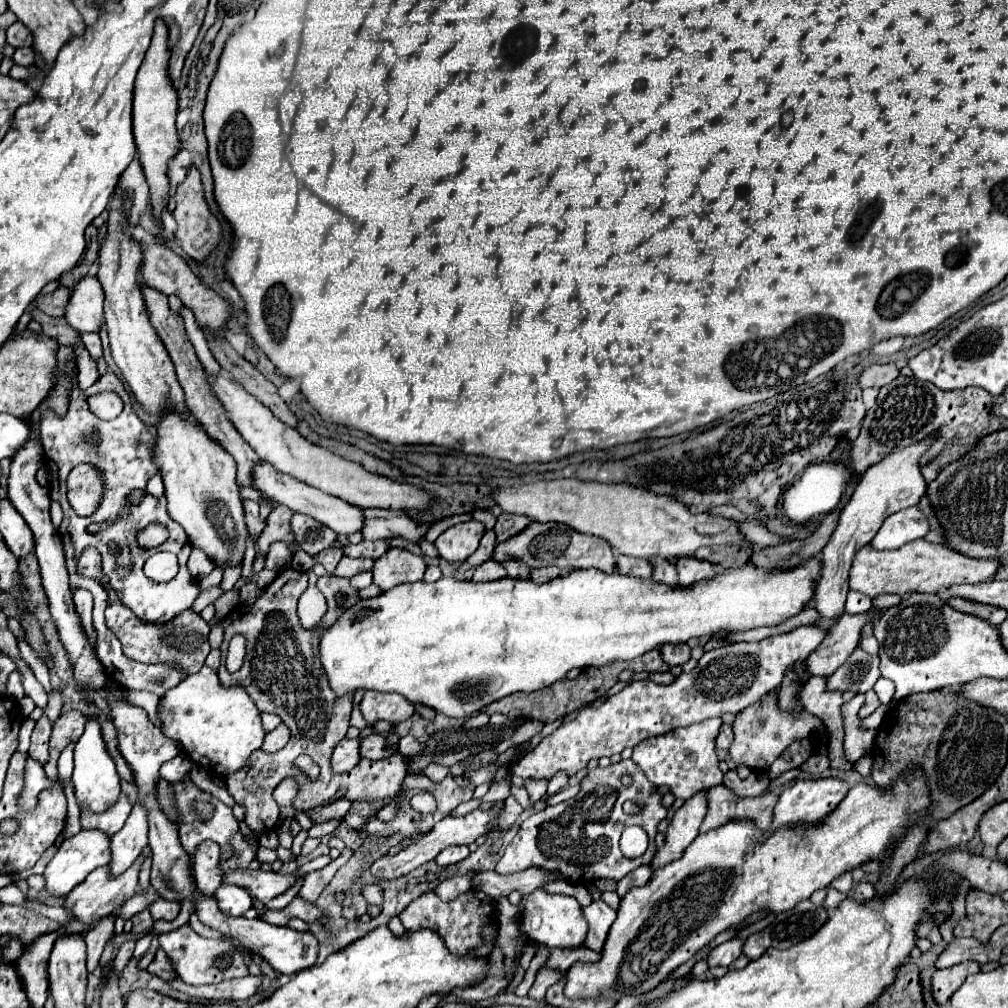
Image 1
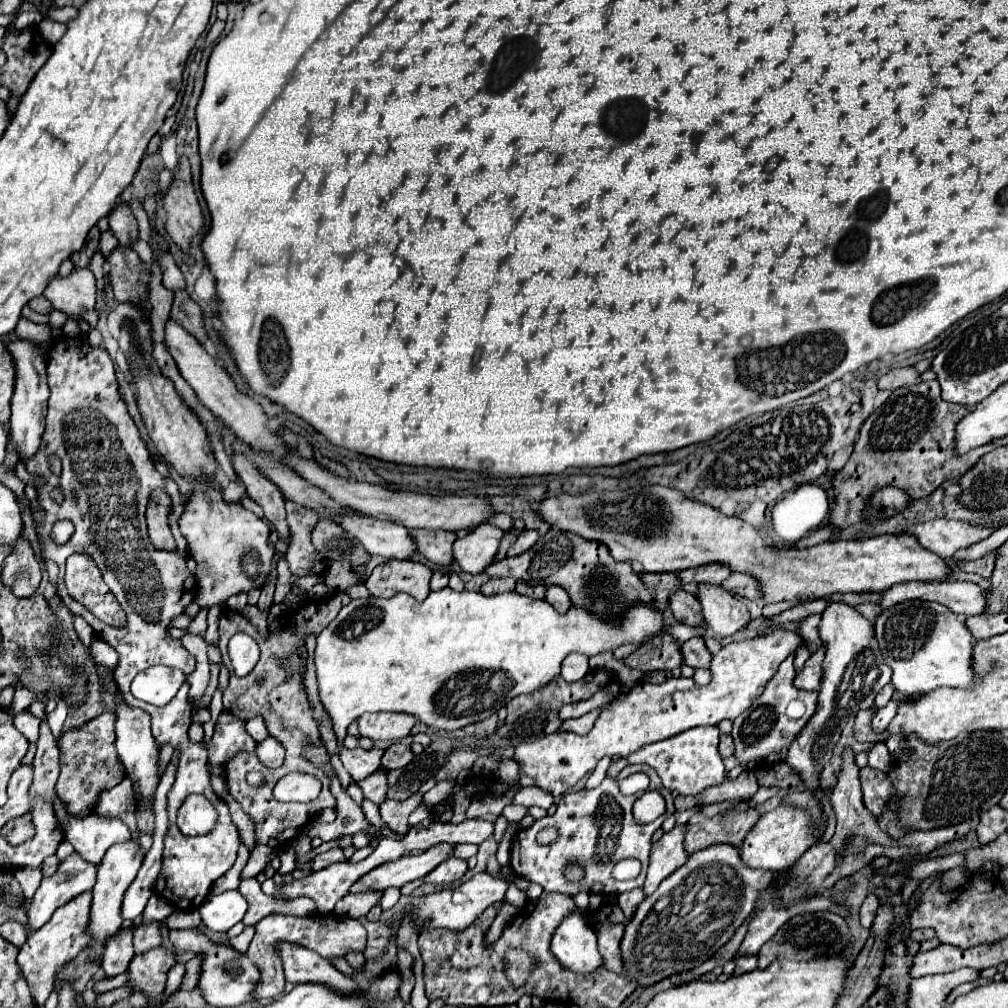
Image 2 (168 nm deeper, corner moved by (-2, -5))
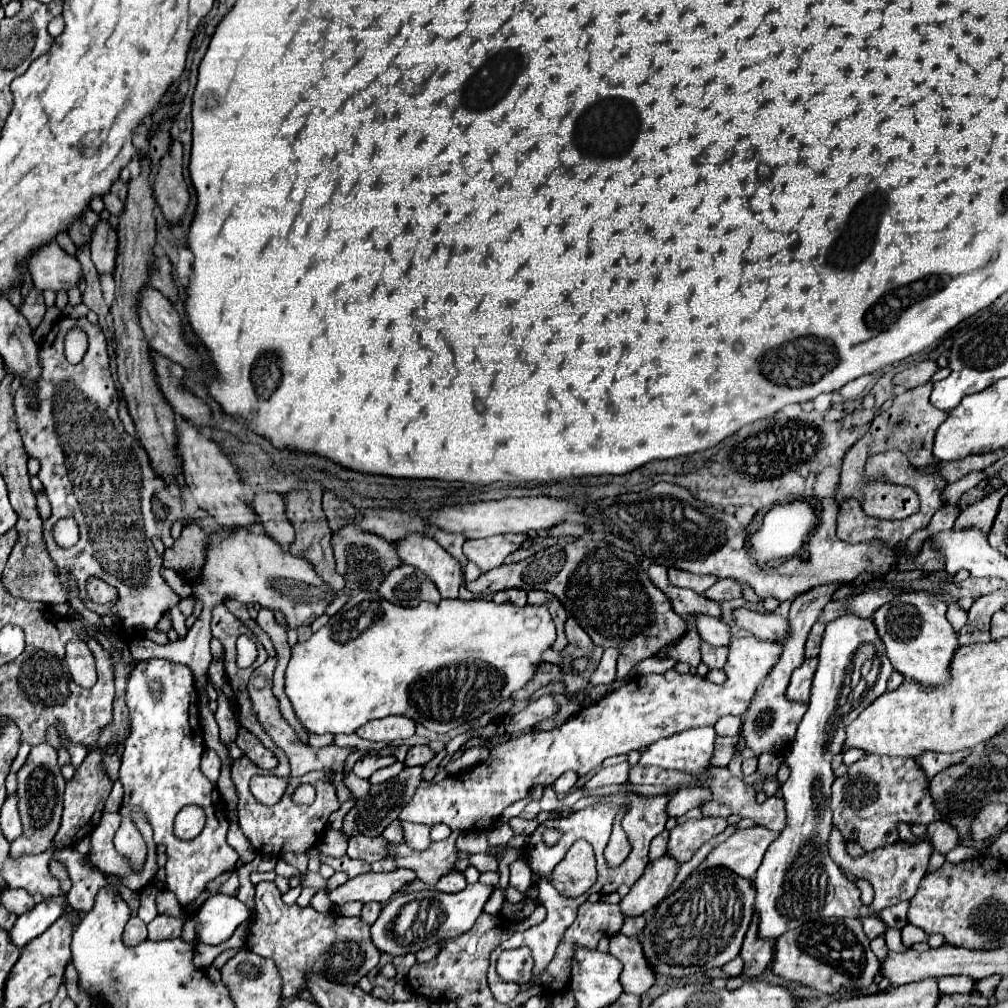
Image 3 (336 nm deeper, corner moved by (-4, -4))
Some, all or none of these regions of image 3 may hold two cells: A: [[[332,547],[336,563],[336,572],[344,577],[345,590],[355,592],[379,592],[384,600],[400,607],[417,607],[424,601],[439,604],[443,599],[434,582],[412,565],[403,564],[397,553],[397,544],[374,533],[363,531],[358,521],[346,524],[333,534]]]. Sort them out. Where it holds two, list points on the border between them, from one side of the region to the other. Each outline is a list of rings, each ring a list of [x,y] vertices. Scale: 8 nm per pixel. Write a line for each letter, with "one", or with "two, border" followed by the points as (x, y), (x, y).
A: two, border (402, 564), (399, 564), (384, 579), (378, 587), (379, 591)

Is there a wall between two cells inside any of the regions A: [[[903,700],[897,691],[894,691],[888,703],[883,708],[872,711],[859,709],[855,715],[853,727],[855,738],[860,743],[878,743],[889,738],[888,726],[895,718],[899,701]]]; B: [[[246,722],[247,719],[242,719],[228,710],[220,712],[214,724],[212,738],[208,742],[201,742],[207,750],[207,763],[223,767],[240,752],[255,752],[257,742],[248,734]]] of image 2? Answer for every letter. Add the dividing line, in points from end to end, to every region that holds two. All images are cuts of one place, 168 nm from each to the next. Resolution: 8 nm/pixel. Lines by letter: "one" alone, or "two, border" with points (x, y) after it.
A: two, border (874, 710), (870, 718), (870, 726), (882, 740)
B: one

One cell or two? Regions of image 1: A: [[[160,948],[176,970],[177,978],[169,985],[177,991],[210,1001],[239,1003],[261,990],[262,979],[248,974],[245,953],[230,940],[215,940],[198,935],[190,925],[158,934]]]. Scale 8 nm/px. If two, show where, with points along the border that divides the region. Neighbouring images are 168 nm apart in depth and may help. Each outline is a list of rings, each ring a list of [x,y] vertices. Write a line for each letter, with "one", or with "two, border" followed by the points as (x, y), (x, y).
A: two, border (248, 974), (214, 984), (202, 985), (187, 984), (180, 978), (177, 978)

